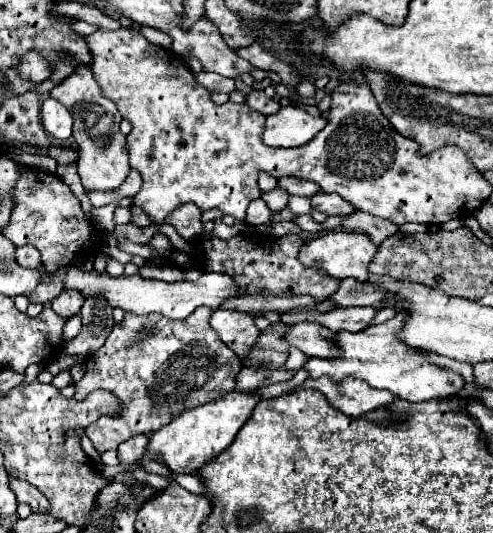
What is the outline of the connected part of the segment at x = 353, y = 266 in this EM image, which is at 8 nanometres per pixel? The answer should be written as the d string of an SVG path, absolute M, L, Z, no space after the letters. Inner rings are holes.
M331 231L325 233L317 239L309 239L303 243L301 251L299 251L299 263L305 267L317 267L323 273L327 273L333 279L345 279L345 277L353 277L357 281L365 281L365 277L369 275L367 265L371 263L373 255L377 253L377 247L371 243L369 235L365 233L355 233L355 231Z

